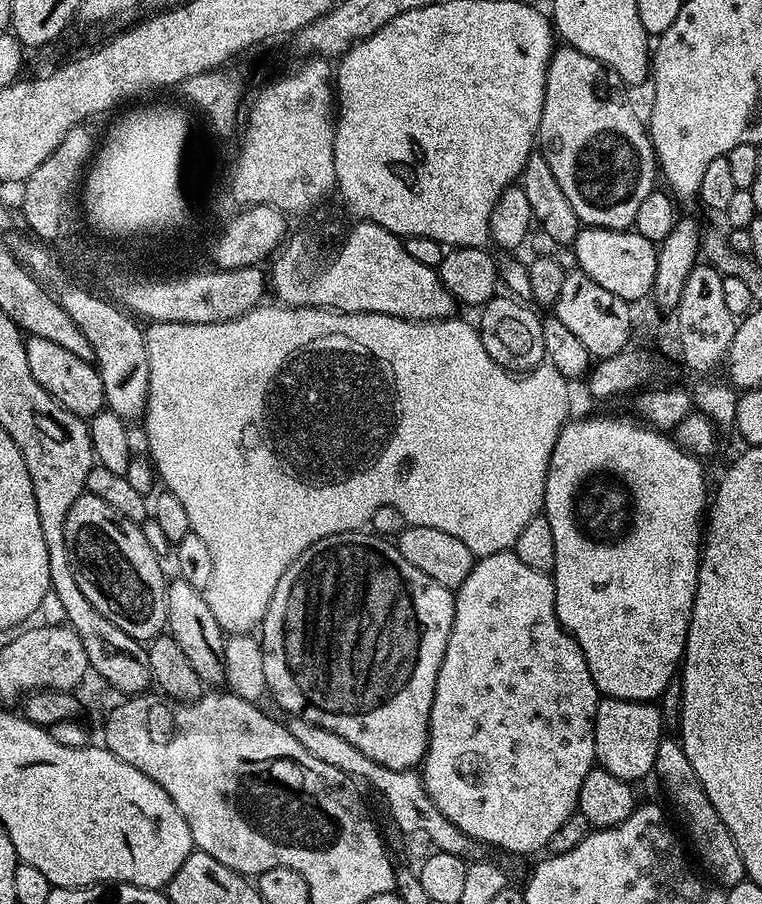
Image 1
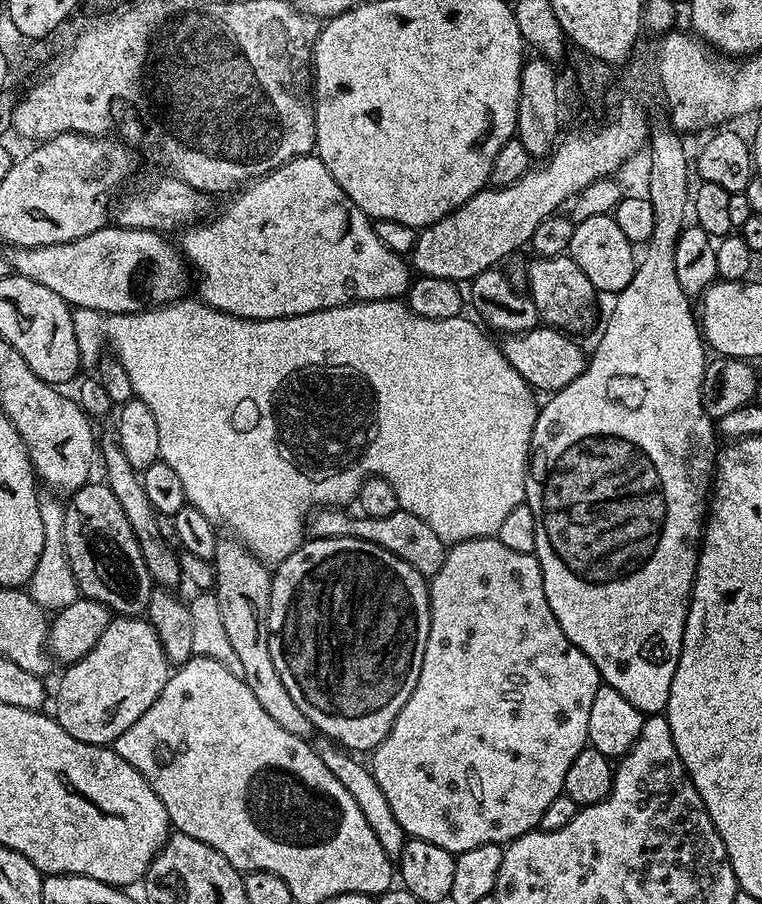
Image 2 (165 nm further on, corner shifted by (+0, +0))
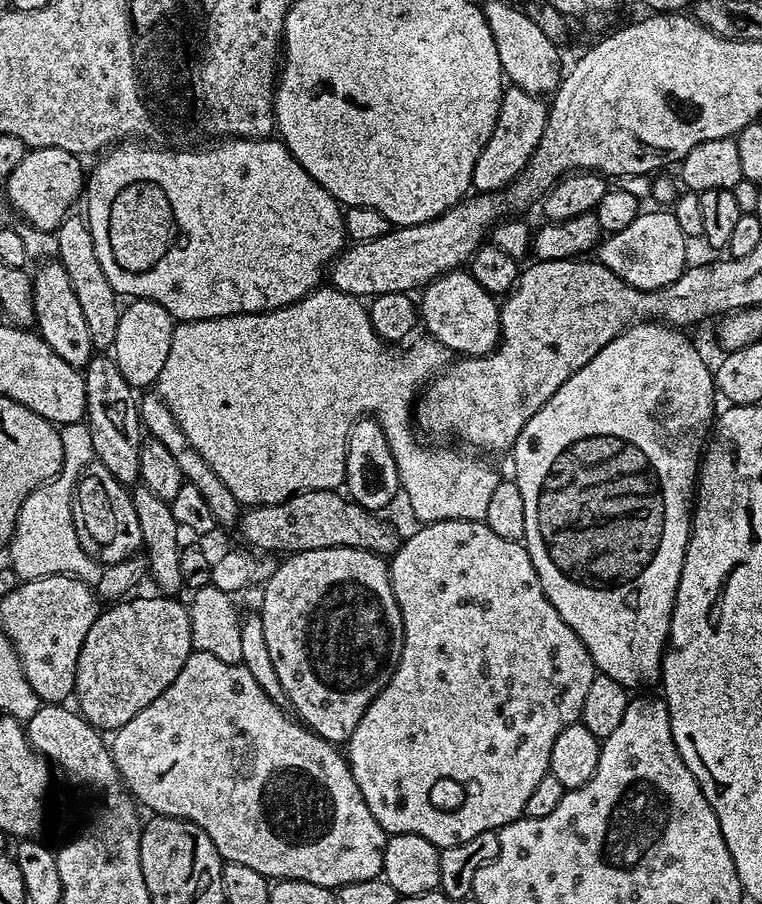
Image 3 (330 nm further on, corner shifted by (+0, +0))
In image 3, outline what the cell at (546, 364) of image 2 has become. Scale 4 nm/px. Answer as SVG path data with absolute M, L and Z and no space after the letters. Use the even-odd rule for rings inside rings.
M453 270L444 276L439 276L436 280L424 285L418 296L418 316L422 321L429 337L447 348L449 353L459 354L461 357L487 356L489 352L496 349L500 342L500 304L497 297L491 292L487 292L468 270Z

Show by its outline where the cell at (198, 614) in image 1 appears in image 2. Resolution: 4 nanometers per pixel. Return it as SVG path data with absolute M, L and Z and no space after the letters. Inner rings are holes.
M110 438L102 444L102 456L104 452L104 468L108 471L106 483L108 489L114 494L114 498L118 498L118 506L122 506L122 514L126 514L126 522L130 522L130 530L134 530L134 538L138 538L138 550L142 550L142 558L146 562L149 574L152 575L153 581L161 588L169 590L175 589L176 583L181 583L180 567L178 566L177 549L170 547L165 539L161 537L161 532L158 530L157 513L154 506L150 506L150 498L146 498L146 490L144 489L144 481L141 473L130 466L126 460L126 455L123 454L115 439Z

